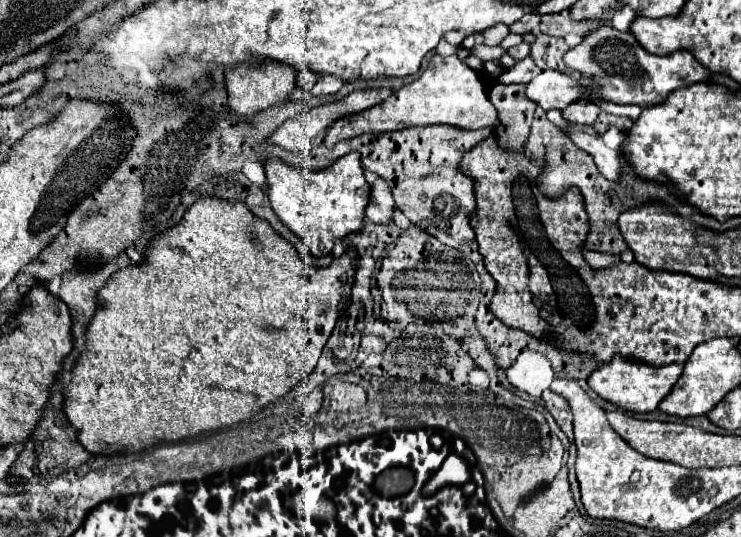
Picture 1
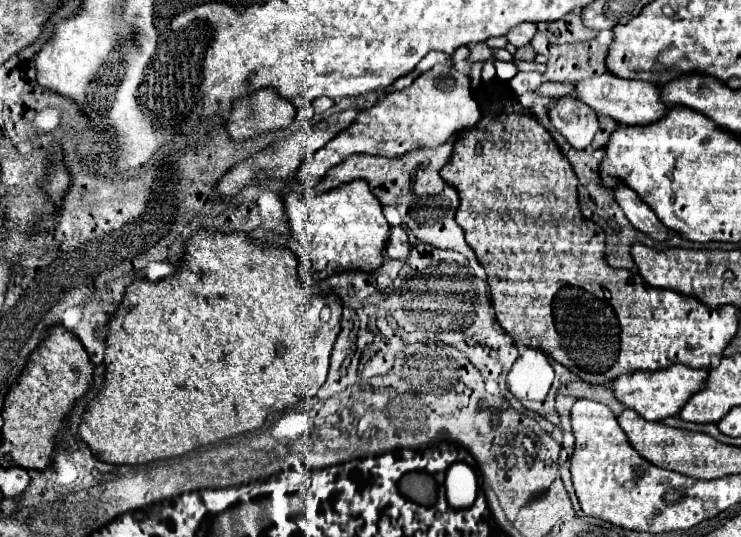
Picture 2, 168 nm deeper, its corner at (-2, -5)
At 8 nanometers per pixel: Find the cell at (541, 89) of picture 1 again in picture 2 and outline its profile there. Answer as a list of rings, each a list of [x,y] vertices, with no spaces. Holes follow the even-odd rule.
[[[610,72],[598,76],[598,78],[588,78],[576,84],[578,98],[588,104],[592,110],[606,114],[614,118],[618,124],[652,124],[652,120],[660,120],[664,116],[664,108],[668,104],[660,96],[660,88],[652,82],[640,82],[640,80],[622,80]]]

